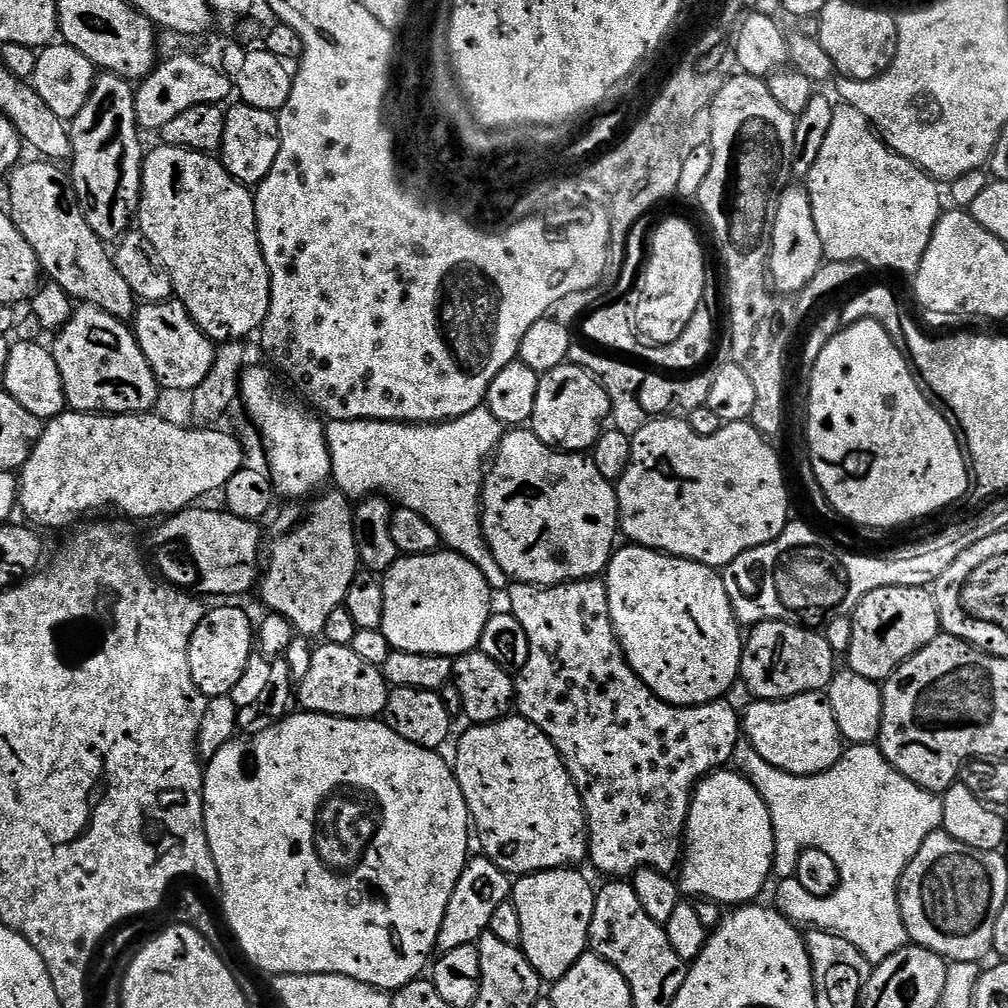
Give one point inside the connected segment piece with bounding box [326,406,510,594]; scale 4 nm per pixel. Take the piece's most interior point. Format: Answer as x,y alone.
437,470

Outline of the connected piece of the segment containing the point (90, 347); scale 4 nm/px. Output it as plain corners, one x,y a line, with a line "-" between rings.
80,304
55,340
56,345
51,345
50,351
58,366
58,374
62,374
64,399
71,411
130,416
148,414
155,409
152,407
156,404
156,395
161,395
162,389
138,346
135,331
125,321
106,314
106,310
92,304

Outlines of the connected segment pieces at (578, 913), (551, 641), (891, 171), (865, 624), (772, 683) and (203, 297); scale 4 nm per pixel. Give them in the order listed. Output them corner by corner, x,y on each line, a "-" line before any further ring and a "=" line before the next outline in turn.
575,867
551,868
545,872
530,872
521,876
513,883
510,893
510,902
518,910
518,918
522,918
522,938
519,947
524,949
530,966
534,966
541,981
555,982
561,980
578,962
580,956
589,951
588,935
590,934
590,922
594,914
594,902
596,901
597,889
=
603,579
575,580
569,584
554,584
551,586
537,586
535,584
513,583
507,589
507,607
514,618
522,622
522,630
526,630
526,636
530,638
530,658
526,658
526,666
515,677
516,698
515,707
519,715
529,720
558,750
578,794
582,798
584,817
588,823
588,860
604,878
628,878
640,868
652,868
655,872
672,874
677,871
682,860
682,841
688,827
688,811
692,805
692,794
696,791
696,785
714,772
719,772
725,766
733,763
736,755
736,747
742,738
742,716
731,704
731,699
721,698
712,700
708,704
695,706
681,706
679,704
667,704
665,700
658,699
648,687
636,677
636,671
628,664
624,651
620,645
620,639
616,637
616,628
612,625
612,615
608,605
608,586
=
843,102
836,104
834,119
830,122
830,131
822,141
822,150
819,152
817,160
814,161
814,166
810,166
810,174
806,177
806,187
810,206
814,210
814,226
818,230
818,238
822,238
822,250
829,261
859,262
864,266
869,264
872,268
889,268
892,272
908,272
908,274
914,274
919,270
922,258
926,254
926,246
930,246
930,238
942,215
942,207
940,208
941,185
933,180
927,172
923,172
918,165
911,164
906,158
902,158
897,152
892,151
881,140
880,133
872,127
872,123
858,110
854,110
854,106
=
879,588
862,598
852,613
854,638
846,654
847,667
862,678
883,682
918,650
941,635
936,597
928,588
=
767,620
765,624
755,625
747,633
744,642
744,653
740,659
739,679
758,700
785,700
807,692
824,692
832,677
838,671
837,653
830,650
830,642
819,631
802,628
799,624
787,624
781,620
=
164,144
147,153
144,158
142,170
142,190
140,191
140,210
138,213
138,230
150,242
154,242
154,250
166,262
166,270
170,270
172,290
175,299
186,306
186,310
192,315
192,320
200,329
209,336
213,342
240,342
251,334
259,333
264,326
264,319
268,317
270,302
272,301
272,275
266,266
266,258
262,254
262,246
258,238
258,226
256,225
256,202
249,185
240,184
224,169
223,163
215,155
207,152
193,152
190,148
175,148
173,144

